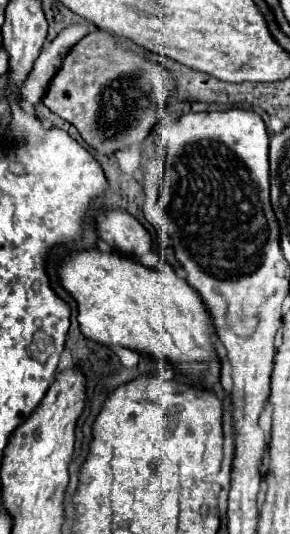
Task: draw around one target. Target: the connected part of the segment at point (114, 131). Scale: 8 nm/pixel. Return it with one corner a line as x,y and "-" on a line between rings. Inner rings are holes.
99,29
88,33
68,51
60,69
50,79
42,103
58,117
72,123
92,149
102,155
114,155
124,147
140,145
144,137
150,135
154,121
158,121
158,113
168,105
174,89
176,79
172,77
172,73
168,73
168,69
164,69
160,63
148,61
138,53
116,46
111,35

